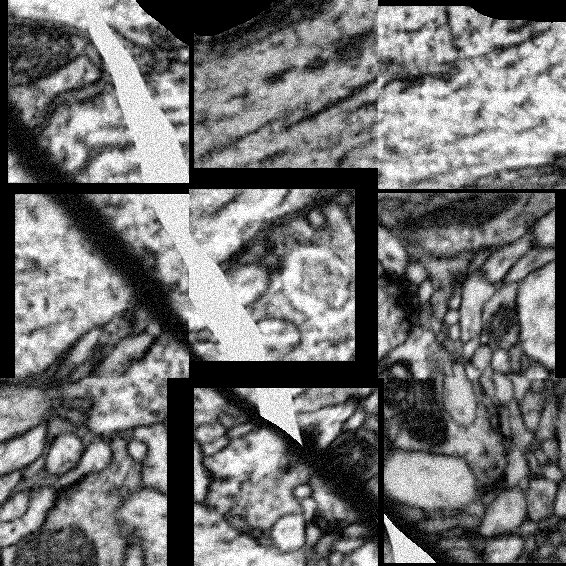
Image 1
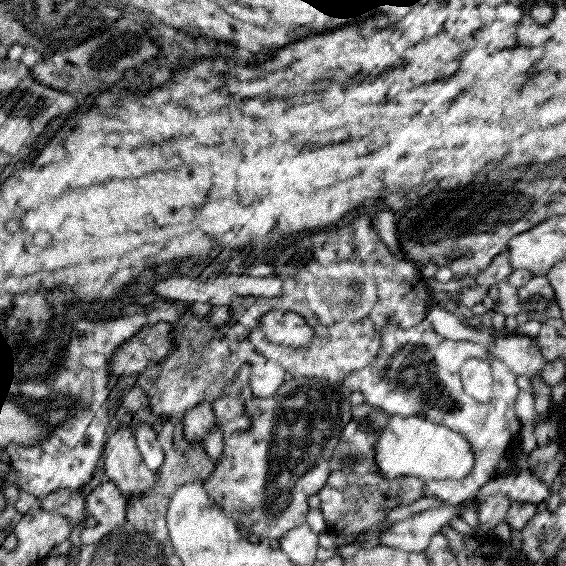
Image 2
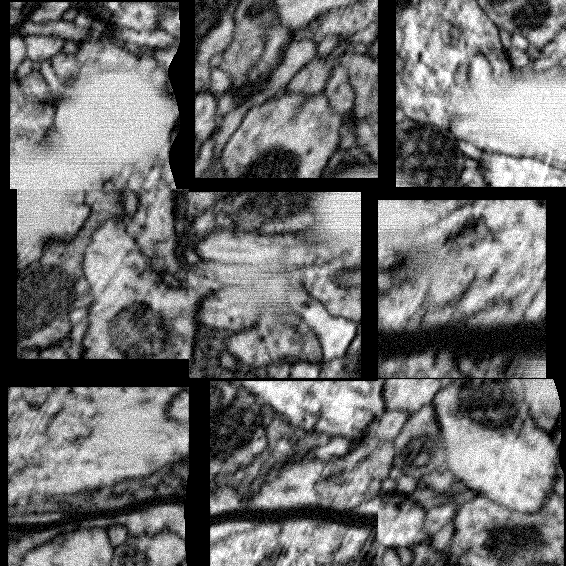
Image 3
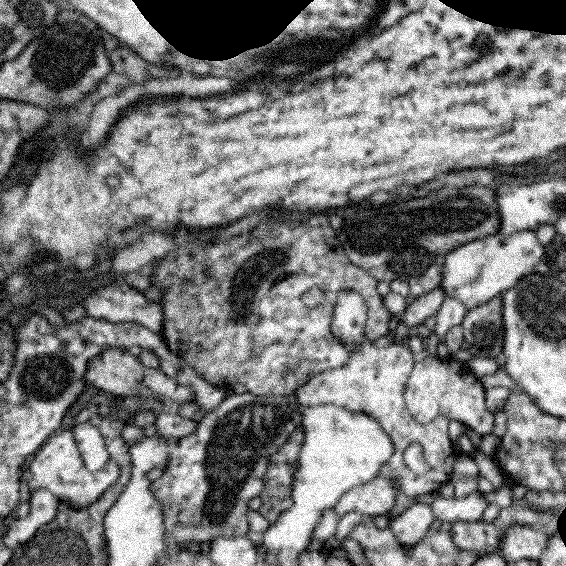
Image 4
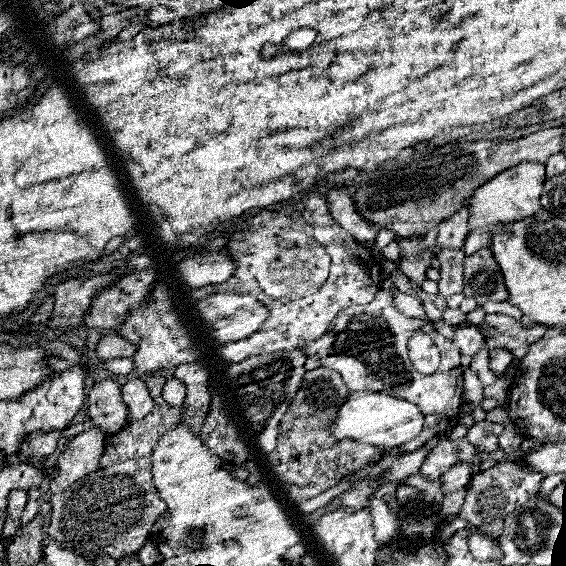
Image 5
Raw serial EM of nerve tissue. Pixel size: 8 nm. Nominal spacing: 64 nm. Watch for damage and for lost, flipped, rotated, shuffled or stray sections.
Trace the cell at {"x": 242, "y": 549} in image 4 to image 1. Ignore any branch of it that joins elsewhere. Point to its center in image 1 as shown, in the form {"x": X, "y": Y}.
{"x": 289, "y": 531}

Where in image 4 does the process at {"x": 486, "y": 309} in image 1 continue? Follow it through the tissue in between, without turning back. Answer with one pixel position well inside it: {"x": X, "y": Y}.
{"x": 483, "y": 329}

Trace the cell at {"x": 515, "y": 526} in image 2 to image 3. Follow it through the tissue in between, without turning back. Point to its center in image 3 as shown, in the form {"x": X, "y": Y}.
{"x": 39, "y": 49}

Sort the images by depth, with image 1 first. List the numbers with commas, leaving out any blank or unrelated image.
1, 5, 2, 3, 4

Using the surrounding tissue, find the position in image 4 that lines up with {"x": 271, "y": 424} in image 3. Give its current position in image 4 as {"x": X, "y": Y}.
{"x": 113, "y": 48}

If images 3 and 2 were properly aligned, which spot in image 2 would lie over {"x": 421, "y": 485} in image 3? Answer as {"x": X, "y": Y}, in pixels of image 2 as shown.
{"x": 544, "y": 330}

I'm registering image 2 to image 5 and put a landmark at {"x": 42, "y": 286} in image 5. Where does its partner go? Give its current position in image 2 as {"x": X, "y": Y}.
{"x": 61, "y": 338}

